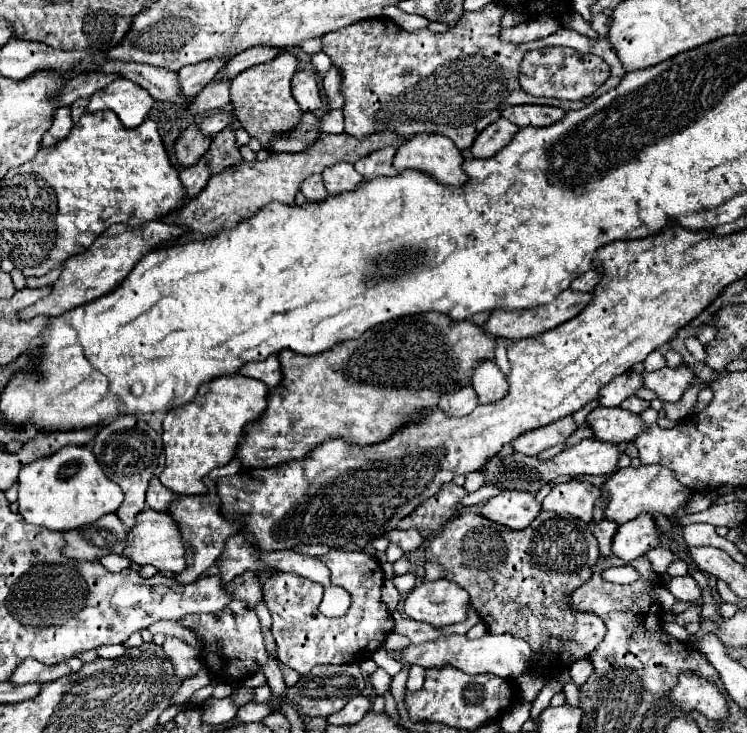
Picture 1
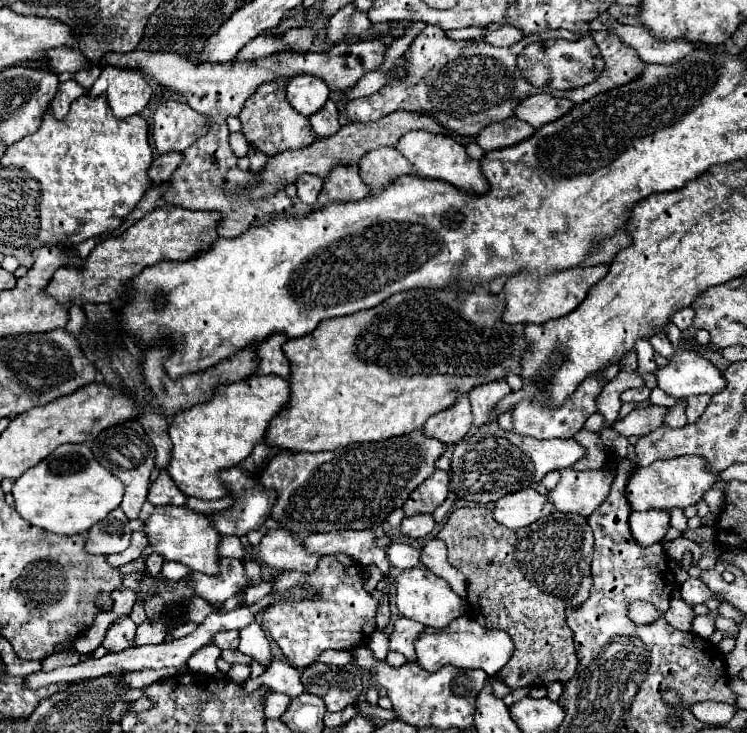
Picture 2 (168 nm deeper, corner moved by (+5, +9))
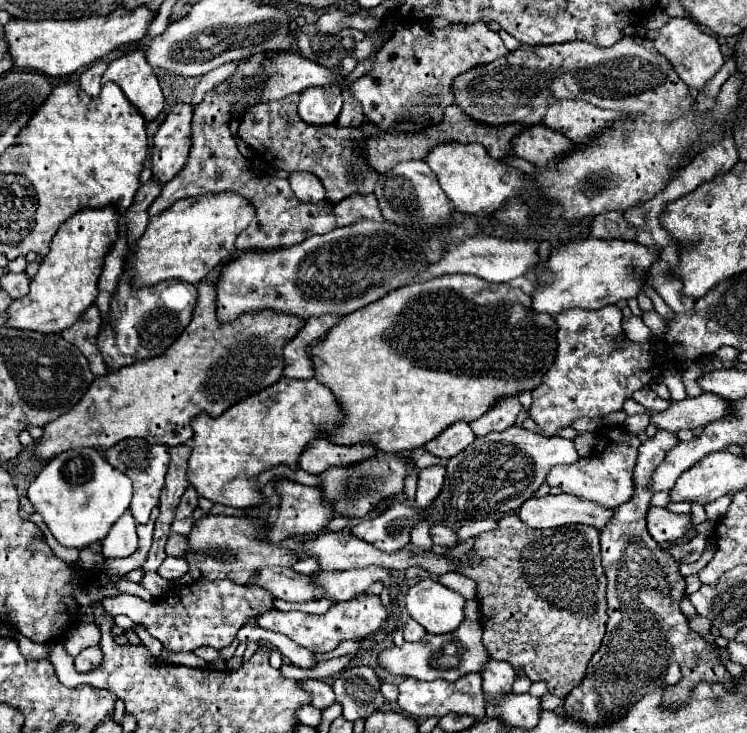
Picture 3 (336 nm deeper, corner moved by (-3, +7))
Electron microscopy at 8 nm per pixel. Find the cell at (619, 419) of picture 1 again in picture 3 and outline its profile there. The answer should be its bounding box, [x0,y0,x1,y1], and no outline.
[651,392,729,432]

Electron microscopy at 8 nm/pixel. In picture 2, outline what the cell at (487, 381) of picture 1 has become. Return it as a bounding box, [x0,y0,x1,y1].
[469,380,511,426]

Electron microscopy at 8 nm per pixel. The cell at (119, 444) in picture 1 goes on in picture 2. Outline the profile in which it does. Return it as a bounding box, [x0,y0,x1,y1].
[93,422,155,520]

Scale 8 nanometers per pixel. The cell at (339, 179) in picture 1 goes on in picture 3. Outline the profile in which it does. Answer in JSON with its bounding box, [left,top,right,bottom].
[333,194,383,226]

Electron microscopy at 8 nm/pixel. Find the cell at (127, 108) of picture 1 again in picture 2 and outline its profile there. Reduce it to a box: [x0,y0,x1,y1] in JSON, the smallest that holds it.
[89,66,151,118]

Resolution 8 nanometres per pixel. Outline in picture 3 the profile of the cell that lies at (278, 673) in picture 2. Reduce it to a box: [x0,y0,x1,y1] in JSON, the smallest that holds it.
[299,680,335,708]

